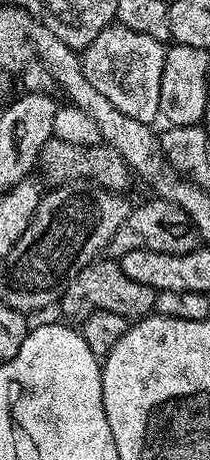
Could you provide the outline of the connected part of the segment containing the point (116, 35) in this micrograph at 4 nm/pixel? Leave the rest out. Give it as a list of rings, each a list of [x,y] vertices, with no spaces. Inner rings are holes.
[[[112,23],[105,28],[95,42],[91,42],[83,50],[81,65],[85,71],[87,82],[115,106],[127,118],[135,118],[135,122],[152,125],[161,115],[159,110],[159,82],[163,74],[163,58],[166,45],[162,41],[151,38],[151,34],[139,34],[139,30],[131,30],[119,23]]]

